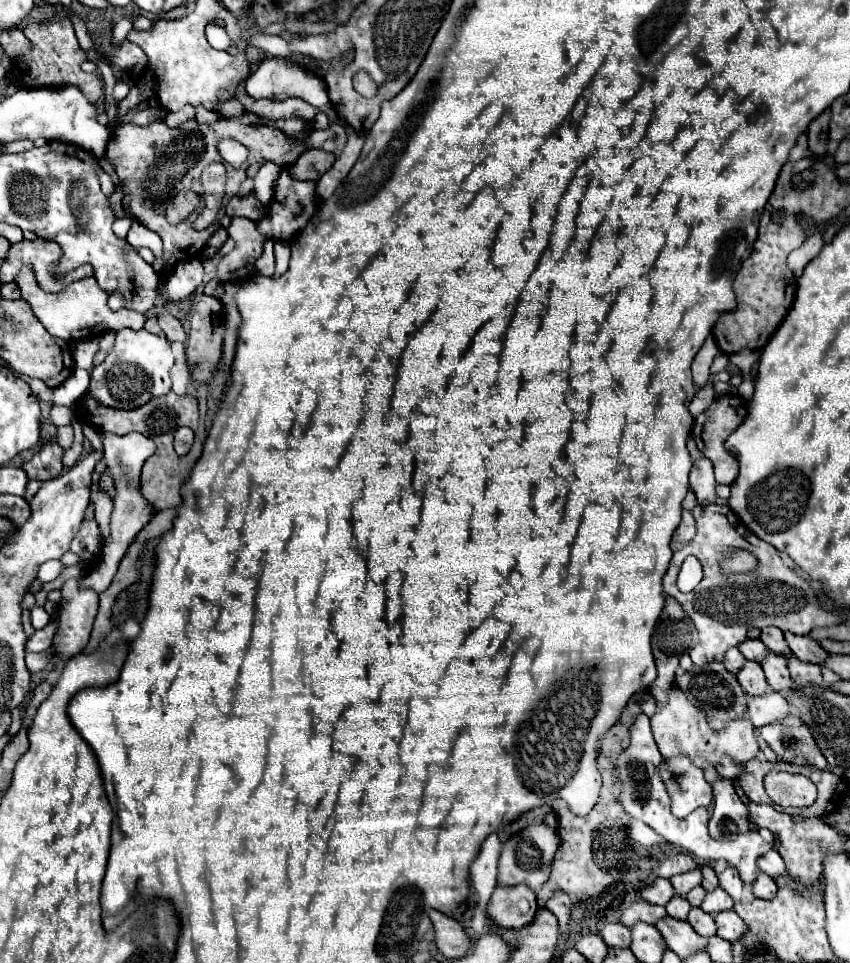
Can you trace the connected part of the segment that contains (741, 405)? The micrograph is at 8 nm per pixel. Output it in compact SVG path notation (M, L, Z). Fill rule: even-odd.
M728 394L728 396L718 396L698 418L696 418L696 424L694 424L694 440L696 440L696 446L698 450L712 460L714 464L714 470L716 470L716 482L718 484L732 484L738 476L738 470L740 470L740 464L736 462L736 456L730 454L726 448L724 448L724 442L728 438L728 434L732 434L740 422L744 422L746 418L746 402L742 396L738 394Z

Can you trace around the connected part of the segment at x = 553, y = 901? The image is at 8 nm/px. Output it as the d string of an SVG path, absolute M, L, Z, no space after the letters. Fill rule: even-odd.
M560 890L552 894L552 898L546 902L546 908L558 918L562 930L566 930L566 924L570 918L570 906L572 906L572 900L566 894L560 894Z

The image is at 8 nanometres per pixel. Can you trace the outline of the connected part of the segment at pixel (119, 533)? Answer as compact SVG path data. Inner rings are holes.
M98 432L102 438L104 447L104 458L106 465L110 468L110 472L114 472L114 510L112 510L112 518L110 518L110 542L102 548L102 556L100 556L100 564L88 574L88 578L82 580L80 586L84 588L92 588L96 592L104 592L108 590L108 586L112 584L112 578L118 570L120 560L124 558L128 546L134 542L136 534L156 516L156 510L152 510L152 506L148 504L148 500L144 496L140 496L140 474L144 460L148 459L156 451L156 445L151 438L142 435L139 432L131 432L129 435L118 436L114 434L106 434L106 432ZM129 441L129 447L126 442Z

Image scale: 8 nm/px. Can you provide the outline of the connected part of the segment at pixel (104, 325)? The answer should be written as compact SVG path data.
M22 266L20 274L14 280L20 290L22 290L22 298L32 306L34 314L38 316L38 320L42 322L42 326L56 338L68 340L68 342L80 342L82 338L92 338L94 332L102 334L108 330L120 330L120 328L132 328L132 330L142 330L146 316L140 312L132 312L132 310L118 310L112 312L106 306L108 294L98 286L96 278L84 278L84 280L76 280L72 284L68 284L64 290L56 292L56 294L48 294L40 288L40 284L36 282L36 276L32 274L32 266Z

